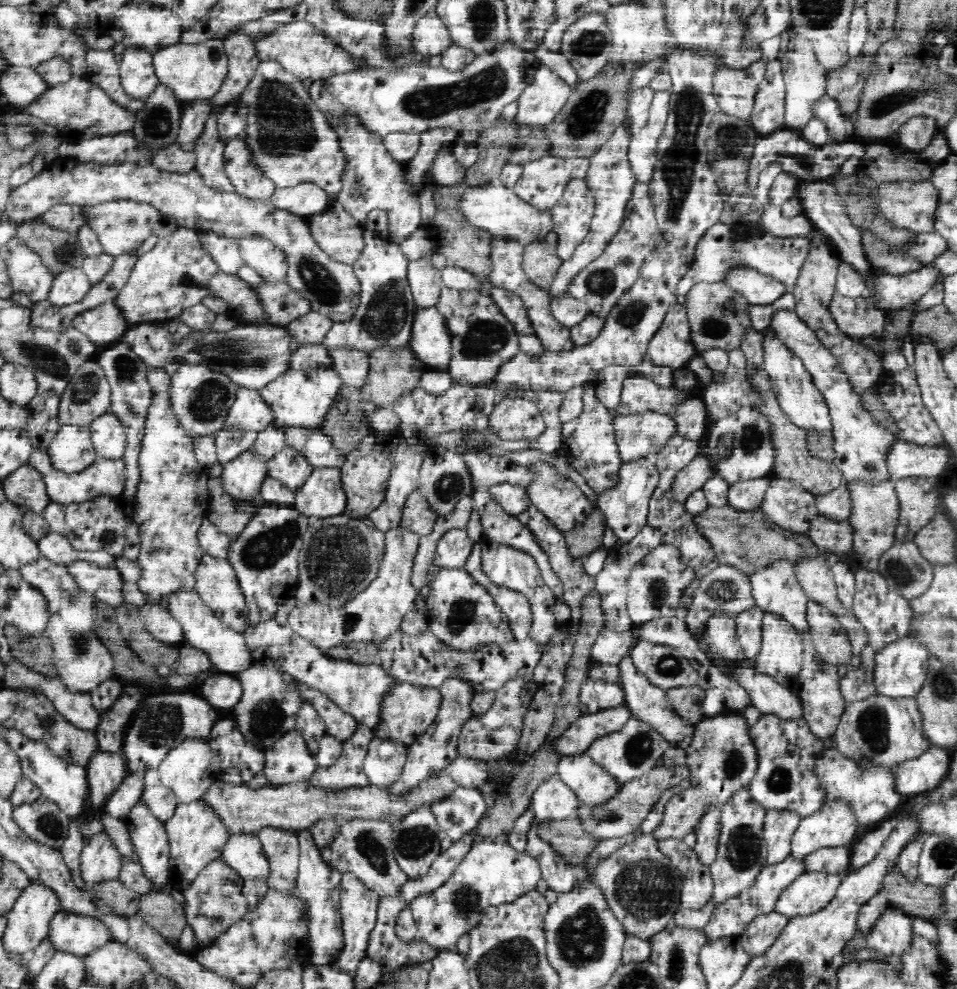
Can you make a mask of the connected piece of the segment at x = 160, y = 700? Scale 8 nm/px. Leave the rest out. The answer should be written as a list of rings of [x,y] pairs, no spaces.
[[[189,690],[180,693],[159,694],[150,696],[134,712],[130,728],[126,732],[122,750],[128,757],[128,770],[131,773],[149,768],[158,768],[160,761],[185,738],[206,737],[210,727],[217,721],[216,709],[202,697]]]

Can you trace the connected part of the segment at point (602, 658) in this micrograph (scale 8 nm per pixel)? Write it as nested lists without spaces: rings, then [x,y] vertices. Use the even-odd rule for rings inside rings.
[[[605,626],[599,632],[590,649],[591,664],[595,666],[617,666],[629,647],[629,634],[612,632]]]

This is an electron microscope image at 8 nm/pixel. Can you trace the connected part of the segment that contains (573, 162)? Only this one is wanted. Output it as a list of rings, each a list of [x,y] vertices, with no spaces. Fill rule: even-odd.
[[[547,155],[538,160],[530,161],[521,165],[521,173],[518,180],[511,186],[514,194],[528,206],[538,212],[550,210],[564,196],[568,184],[572,180],[583,180],[589,167],[589,159],[560,159]]]

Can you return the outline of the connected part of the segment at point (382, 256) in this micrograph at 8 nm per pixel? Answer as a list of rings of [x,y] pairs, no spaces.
[[[371,210],[363,216],[362,252],[351,262],[354,276],[359,284],[359,302],[352,318],[334,321],[324,346],[350,346],[366,353],[382,344],[409,342],[415,320],[416,308],[407,281],[409,262],[399,251],[398,243],[390,239],[386,230],[387,214],[383,210]]]

